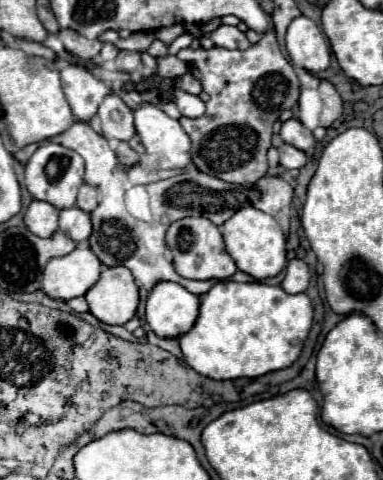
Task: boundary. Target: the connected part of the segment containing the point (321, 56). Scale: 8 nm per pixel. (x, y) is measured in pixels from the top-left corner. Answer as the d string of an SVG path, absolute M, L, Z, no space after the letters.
M298 16L288 26L286 50L292 64L308 72L322 72L330 66L330 44L316 22L306 16Z

